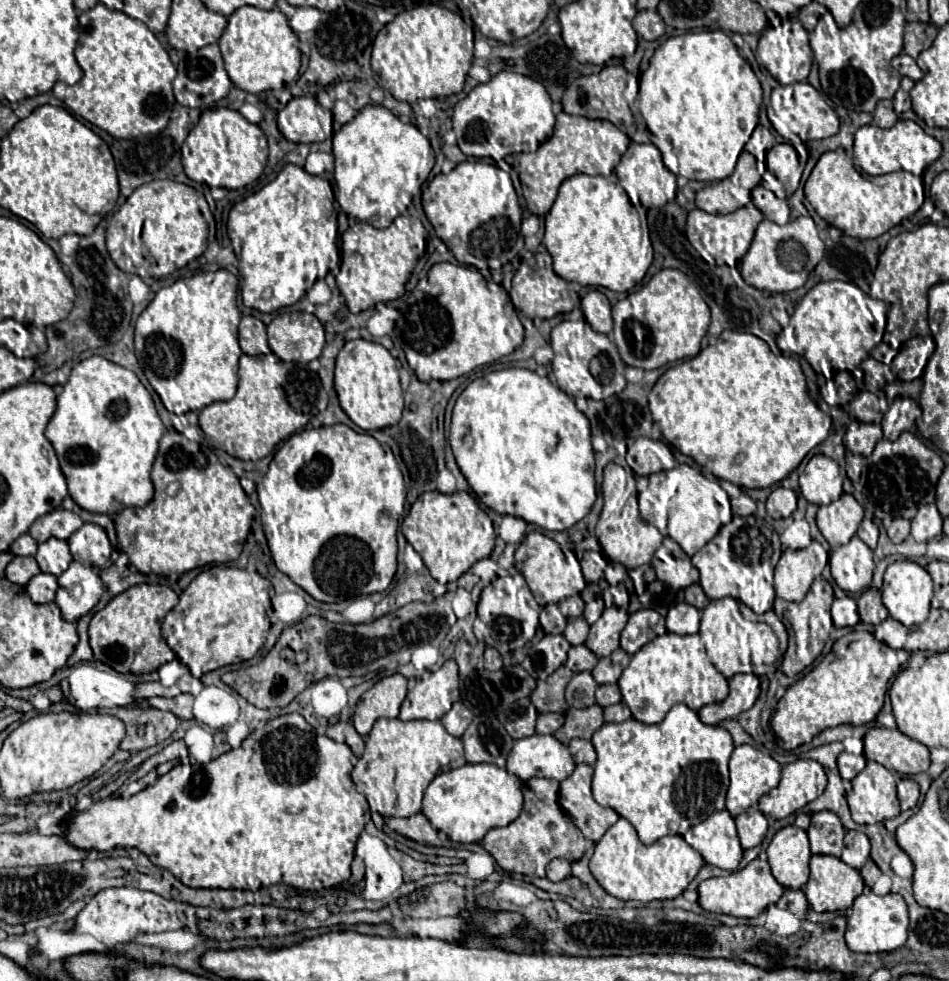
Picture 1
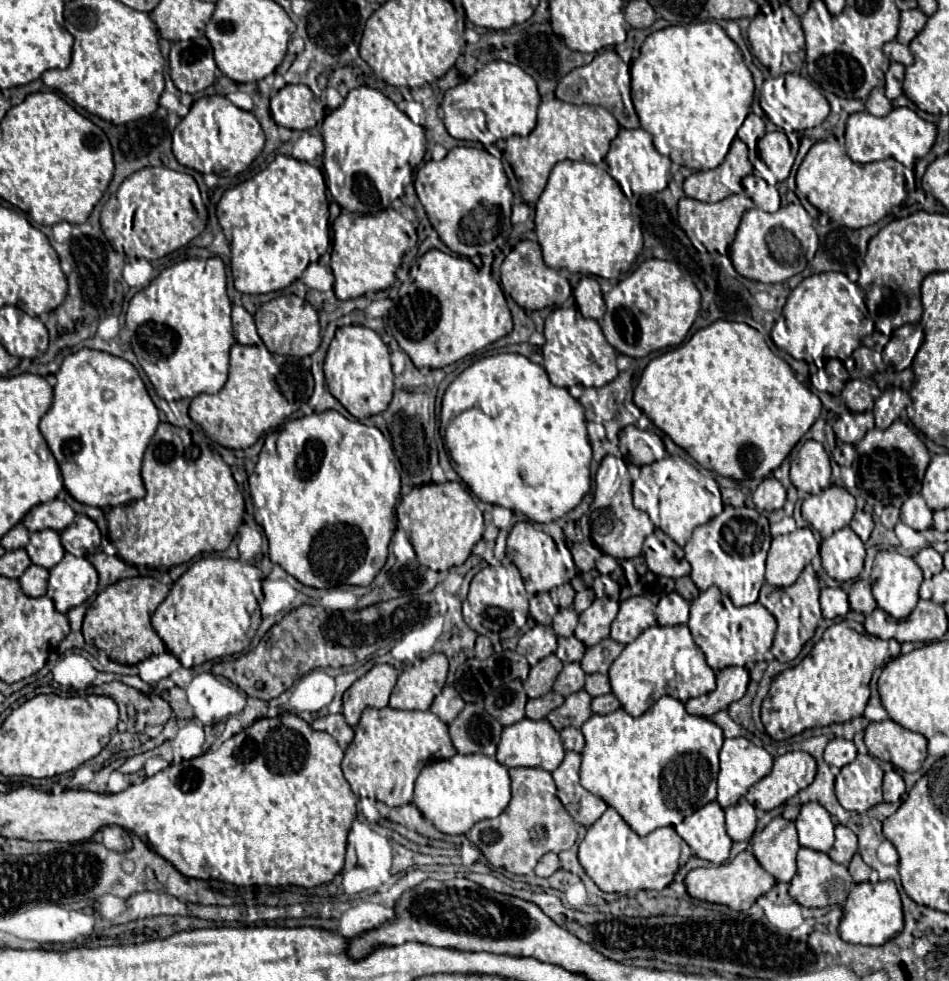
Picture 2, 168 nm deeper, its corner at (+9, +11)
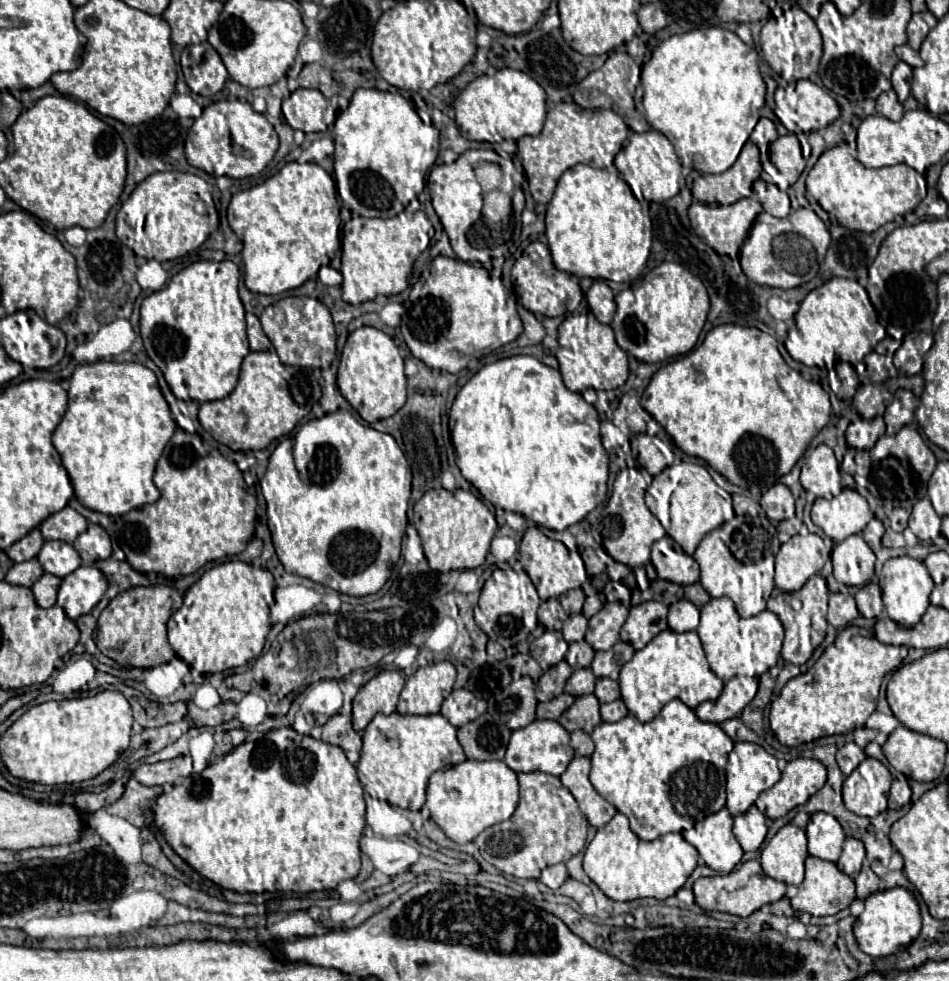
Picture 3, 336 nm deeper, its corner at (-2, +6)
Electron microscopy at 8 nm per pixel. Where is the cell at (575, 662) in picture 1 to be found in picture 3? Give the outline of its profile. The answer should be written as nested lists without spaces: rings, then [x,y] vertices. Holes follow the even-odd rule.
[[[578,641],[578,643],[570,643],[568,653],[566,653],[566,663],[576,671],[576,669],[584,669],[592,663],[594,659],[594,649],[586,643],[586,641]]]

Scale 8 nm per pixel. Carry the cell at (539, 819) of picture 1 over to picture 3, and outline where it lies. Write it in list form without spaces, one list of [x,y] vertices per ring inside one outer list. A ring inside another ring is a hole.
[[[518,773],[520,803],[514,815],[494,827],[484,829],[474,843],[480,855],[504,875],[520,879],[538,879],[540,871],[554,863],[564,863],[586,845],[588,821],[580,813],[572,793],[560,783],[558,777],[548,773]]]

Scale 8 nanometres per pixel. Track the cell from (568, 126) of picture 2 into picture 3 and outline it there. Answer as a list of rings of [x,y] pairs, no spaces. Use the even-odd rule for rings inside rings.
[[[556,103],[546,115],[542,133],[538,136],[524,136],[517,141],[517,155],[528,177],[534,201],[548,203],[560,175],[578,163],[604,169],[610,167],[628,133],[630,129],[622,117],[610,109],[582,109],[576,103]]]

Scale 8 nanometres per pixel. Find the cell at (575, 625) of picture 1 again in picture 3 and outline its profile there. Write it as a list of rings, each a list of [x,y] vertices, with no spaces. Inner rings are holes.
[[[570,615],[570,617],[564,621],[562,635],[564,635],[564,639],[566,639],[568,643],[584,641],[586,629],[588,629],[588,619],[586,619],[584,615]]]

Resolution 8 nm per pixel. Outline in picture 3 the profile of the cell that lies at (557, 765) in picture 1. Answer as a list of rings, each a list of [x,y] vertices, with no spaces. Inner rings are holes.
[[[536,719],[530,725],[526,725],[526,729],[512,731],[512,739],[508,743],[504,763],[516,773],[542,771],[542,773],[550,773],[550,775],[562,775],[566,771],[568,763],[572,761],[572,757],[574,757],[574,751],[570,747],[570,733],[566,729],[562,729],[562,725],[558,721]]]

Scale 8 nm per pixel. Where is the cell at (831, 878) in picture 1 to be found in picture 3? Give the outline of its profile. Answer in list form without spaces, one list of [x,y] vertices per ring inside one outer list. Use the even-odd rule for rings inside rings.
[[[810,855],[806,857],[806,877],[798,887],[798,893],[790,899],[790,903],[794,911],[806,911],[814,917],[822,917],[822,915],[834,915],[846,909],[854,899],[856,899],[854,881],[846,873],[842,873],[834,863]]]

